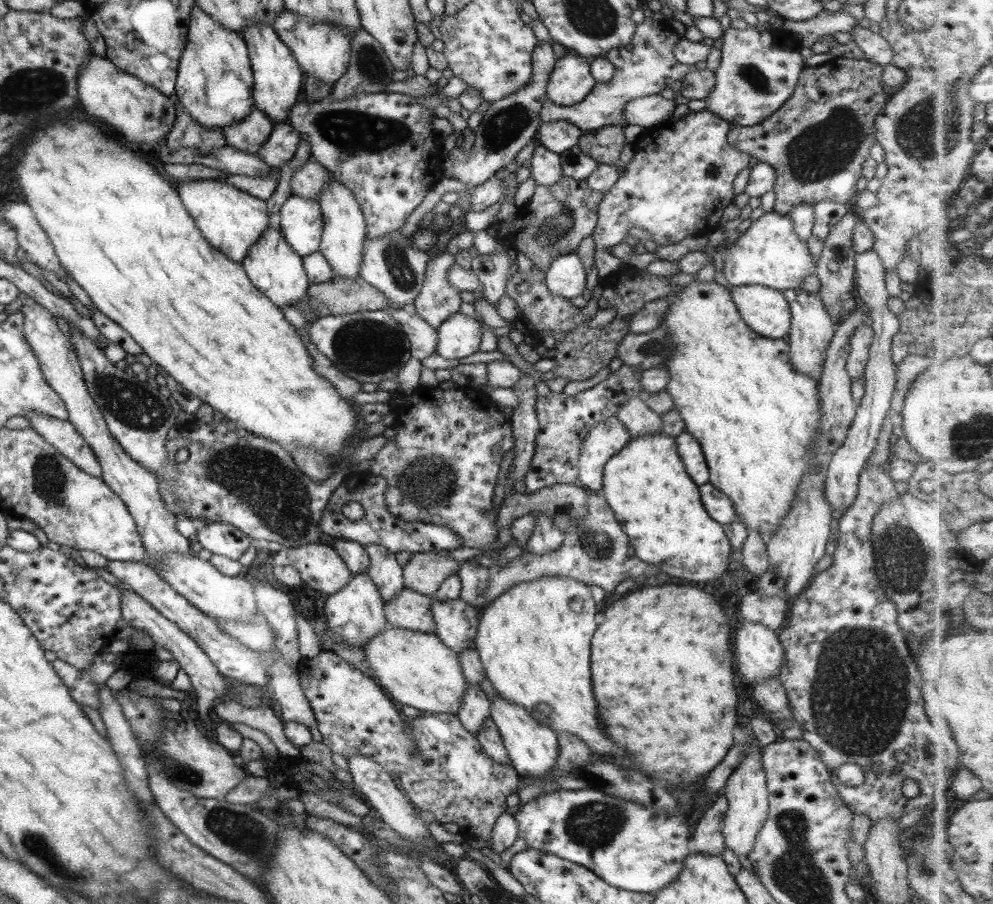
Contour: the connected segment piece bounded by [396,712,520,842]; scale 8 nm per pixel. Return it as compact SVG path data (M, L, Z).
M426 712L408 719L408 724L417 742L416 755L412 755L412 767L396 778L398 786L418 811L431 812L442 825L457 824L466 838L490 842L494 825L508 808L506 798L518 791L520 777L516 769L489 758L455 714Z

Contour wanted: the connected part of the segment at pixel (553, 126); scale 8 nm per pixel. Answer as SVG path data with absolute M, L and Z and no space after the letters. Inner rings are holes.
M554 120L539 126L536 141L560 155L576 146L583 134L583 130L565 120Z

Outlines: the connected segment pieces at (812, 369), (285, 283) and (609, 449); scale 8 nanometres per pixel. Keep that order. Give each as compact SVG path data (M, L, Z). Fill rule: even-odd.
M791 289L783 292L791 311L791 327L788 339L789 358L794 370L811 376L819 382L826 350L831 344L837 325L832 323L824 302L818 294L806 292L803 289Z
M270 227L250 247L246 258L241 262L248 279L280 310L284 307L294 307L298 301L307 296L310 286L303 257L286 242L281 229Z
M616 416L592 427L579 458L578 483L588 490L603 488L606 463L631 441L628 429Z

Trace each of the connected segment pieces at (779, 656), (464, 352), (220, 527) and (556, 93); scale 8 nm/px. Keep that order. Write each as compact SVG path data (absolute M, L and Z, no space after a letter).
M742 621L736 630L734 652L738 656L738 672L746 677L748 683L754 685L769 678L778 678L784 664L784 649L779 641L779 633L758 624L757 622Z
M458 312L444 320L437 329L436 353L446 360L466 358L479 352L482 326L477 318L469 318Z
M213 522L199 525L198 542L212 555L222 555L238 561L244 552L254 544L254 540L231 524Z
M568 51L557 59L547 86L547 98L560 106L574 106L592 92L596 83L586 59Z

